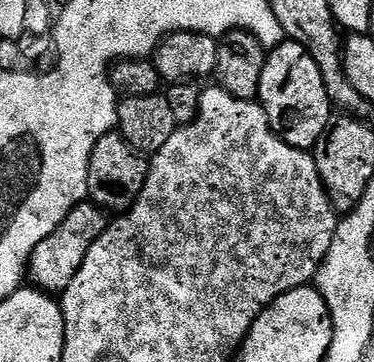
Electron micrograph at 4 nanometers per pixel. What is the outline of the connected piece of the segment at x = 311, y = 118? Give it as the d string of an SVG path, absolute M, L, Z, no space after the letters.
M282 39L281 45L266 55L259 103L265 109L273 133L292 148L311 150L319 142L323 130L327 130L327 122L331 115L331 101L327 94L327 86L323 86L323 74L319 66L315 66L315 58L311 58L311 54L306 48L299 46L297 40Z

